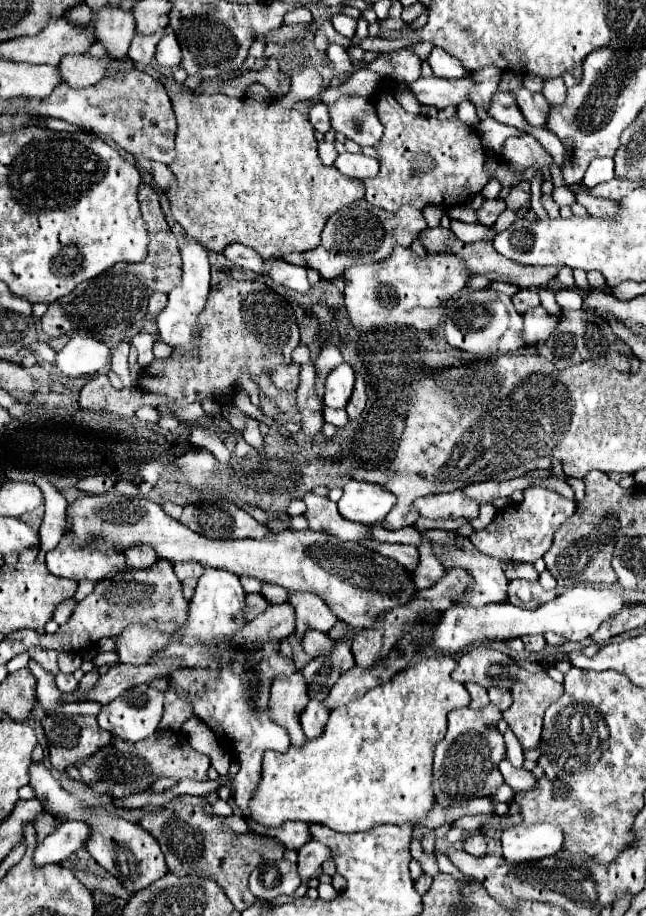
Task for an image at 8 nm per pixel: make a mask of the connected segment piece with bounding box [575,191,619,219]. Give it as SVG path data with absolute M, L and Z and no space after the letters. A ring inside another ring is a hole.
M583 191L575 195L577 203L581 203L593 217L601 217L601 219L615 219L619 213L619 205L613 201L605 201L605 199L597 199L591 195L585 195Z

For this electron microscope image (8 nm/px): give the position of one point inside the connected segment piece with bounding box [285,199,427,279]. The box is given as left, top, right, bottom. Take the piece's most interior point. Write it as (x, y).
(360, 233)

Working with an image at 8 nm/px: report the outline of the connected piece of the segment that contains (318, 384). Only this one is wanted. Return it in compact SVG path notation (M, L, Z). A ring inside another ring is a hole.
M327 345L321 349L317 361L315 361L315 369L317 369L317 377L315 377L315 393L319 399L323 399L323 391L325 391L325 379L327 375L343 361L341 353L337 347Z

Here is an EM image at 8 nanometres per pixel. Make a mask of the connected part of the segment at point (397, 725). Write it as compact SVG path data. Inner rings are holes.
M435 653L419 663L399 671L389 683L373 687L363 697L337 707L319 739L307 741L305 747L289 747L287 753L265 751L263 779L251 799L251 815L265 827L279 827L285 821L321 823L341 833L367 831L375 825L393 823L419 825L435 805L431 791L433 749L447 731L447 713L469 705L469 691L463 683L451 679L457 661L449 655Z

